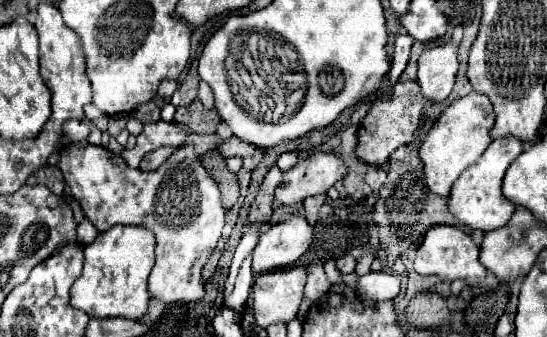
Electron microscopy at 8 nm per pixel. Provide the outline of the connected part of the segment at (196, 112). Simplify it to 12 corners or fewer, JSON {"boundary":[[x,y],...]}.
{"boundary":[[200,100],[176,108],[174,120],[192,132],[216,130],[220,116]]}

